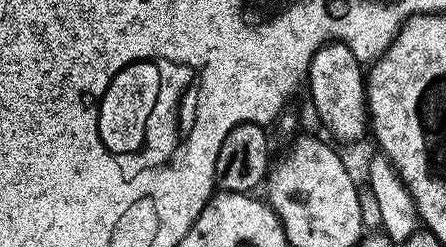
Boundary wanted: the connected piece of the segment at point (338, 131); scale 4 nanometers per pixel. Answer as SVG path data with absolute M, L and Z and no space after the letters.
M327 43L313 55L307 77L313 107L326 129L343 143L361 140L369 129L365 69L356 54L344 43Z

